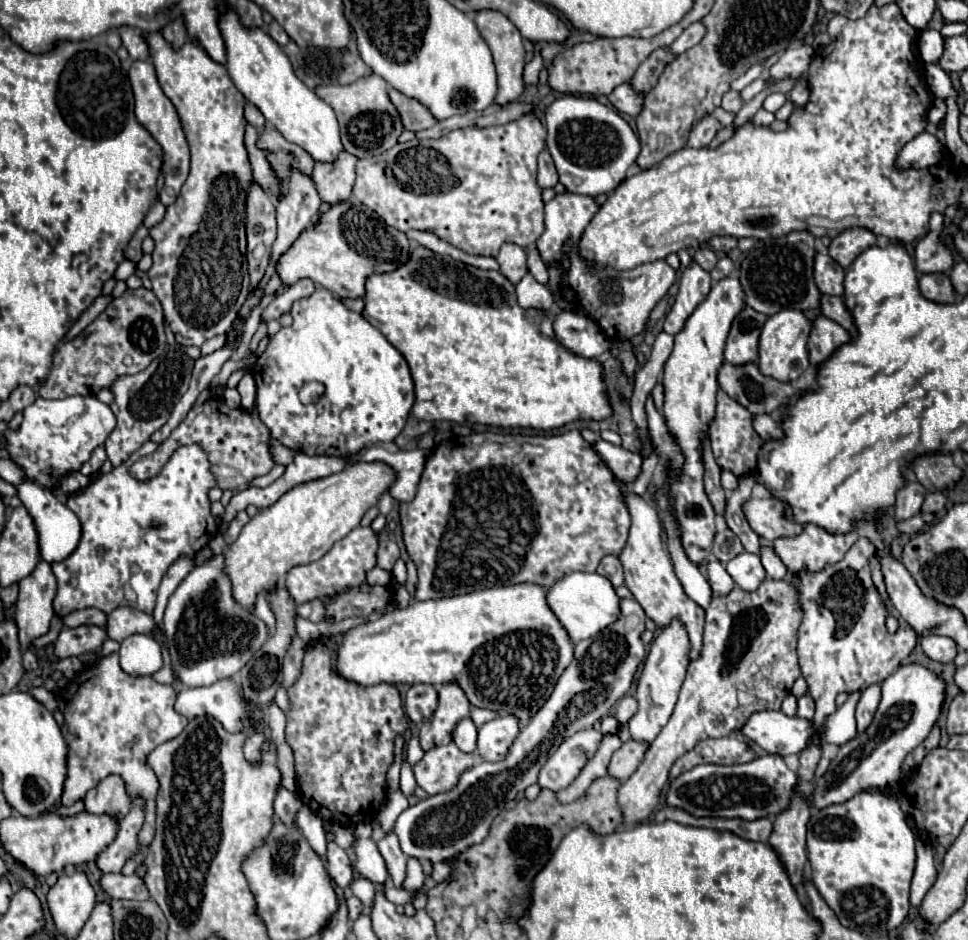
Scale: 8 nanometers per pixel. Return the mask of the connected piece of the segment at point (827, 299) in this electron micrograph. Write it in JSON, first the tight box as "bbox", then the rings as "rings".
{"bbox":[819,296,853,334],"rings":[[[821,296],[821,306],[819,306],[821,314],[835,320],[837,324],[841,324],[847,332],[853,334],[853,318],[849,316],[849,312],[845,312],[845,304],[841,296]]]}

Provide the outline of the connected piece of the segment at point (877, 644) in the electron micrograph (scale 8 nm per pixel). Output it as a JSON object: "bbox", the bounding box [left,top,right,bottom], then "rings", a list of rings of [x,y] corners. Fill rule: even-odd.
{"bbox":[797,538,919,730],"rings":[[[857,538],[845,558],[821,572],[797,574],[801,592],[801,608],[805,612],[799,628],[799,666],[801,676],[809,684],[809,694],[815,700],[813,728],[823,730],[825,720],[837,710],[835,696],[841,692],[863,690],[869,684],[883,682],[911,654],[919,634],[913,628],[889,634],[885,628],[887,610],[881,602],[869,570],[869,558],[875,546],[867,538]],[[853,606],[861,606],[859,618],[853,622]]]}

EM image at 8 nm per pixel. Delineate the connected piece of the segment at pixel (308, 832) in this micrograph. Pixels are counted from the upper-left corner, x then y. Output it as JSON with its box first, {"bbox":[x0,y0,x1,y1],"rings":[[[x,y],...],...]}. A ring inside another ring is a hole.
{"bbox":[297,806,327,858],"rings":[[[303,806],[297,812],[297,824],[299,824],[299,830],[305,834],[309,846],[313,848],[313,852],[323,858],[325,852],[327,852],[327,838],[325,838],[325,832],[323,832],[321,818],[311,808]]]}

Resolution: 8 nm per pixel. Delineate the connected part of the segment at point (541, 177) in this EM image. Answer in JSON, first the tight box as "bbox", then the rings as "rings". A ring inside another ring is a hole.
{"bbox":[537,148,557,188],"rings":[[[545,148],[541,154],[539,154],[539,174],[537,174],[537,184],[541,188],[553,188],[557,184],[557,170],[555,170],[555,164],[553,164],[553,158],[549,154],[549,150]]]}

